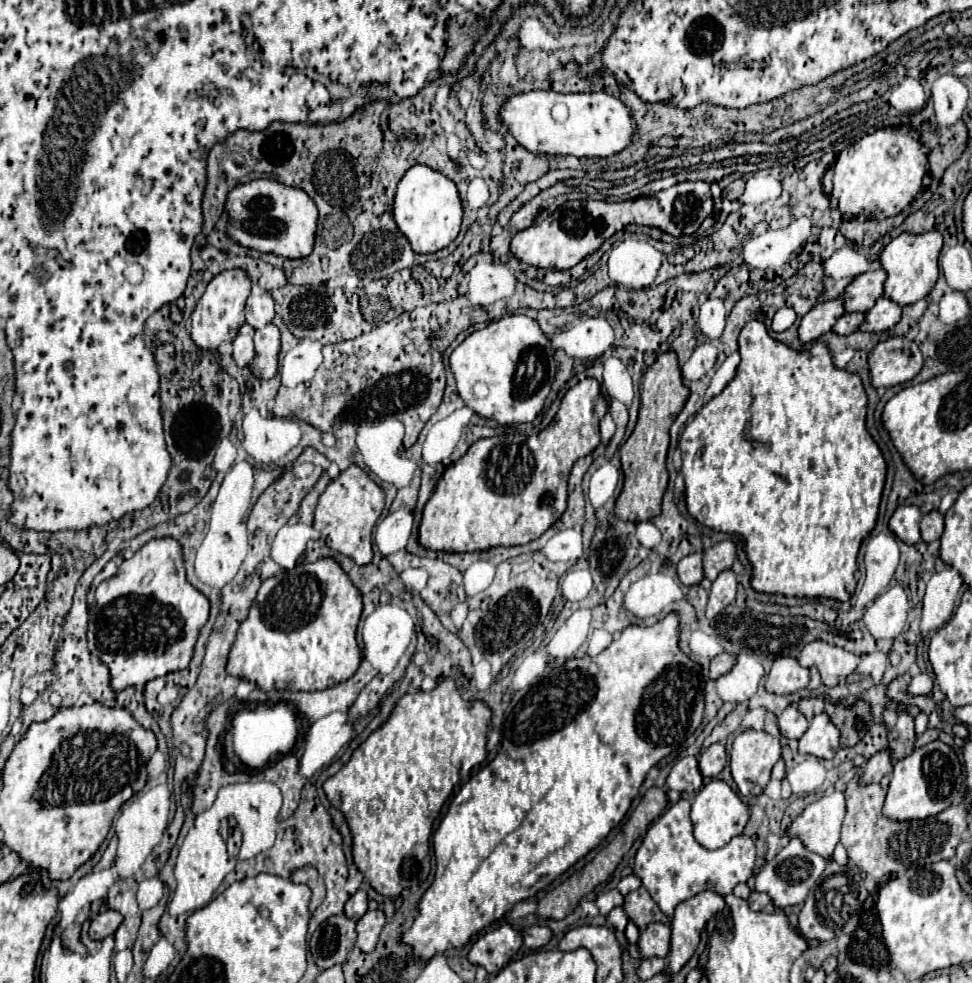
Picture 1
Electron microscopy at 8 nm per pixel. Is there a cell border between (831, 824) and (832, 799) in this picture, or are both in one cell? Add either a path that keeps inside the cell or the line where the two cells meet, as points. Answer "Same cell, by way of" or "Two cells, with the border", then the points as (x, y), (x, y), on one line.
Same cell, by way of (832, 812)

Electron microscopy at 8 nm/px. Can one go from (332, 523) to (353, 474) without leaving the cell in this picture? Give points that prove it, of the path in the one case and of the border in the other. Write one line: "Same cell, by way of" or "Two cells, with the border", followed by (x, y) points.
Same cell, by way of (347, 504)

